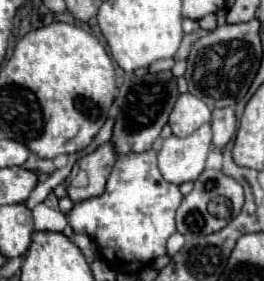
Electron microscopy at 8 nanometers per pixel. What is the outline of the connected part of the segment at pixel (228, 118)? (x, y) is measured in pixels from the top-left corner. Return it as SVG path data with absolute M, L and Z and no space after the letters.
M215 109L211 127L213 127L215 151L223 151L223 147L235 135L235 113L233 113L233 109Z

